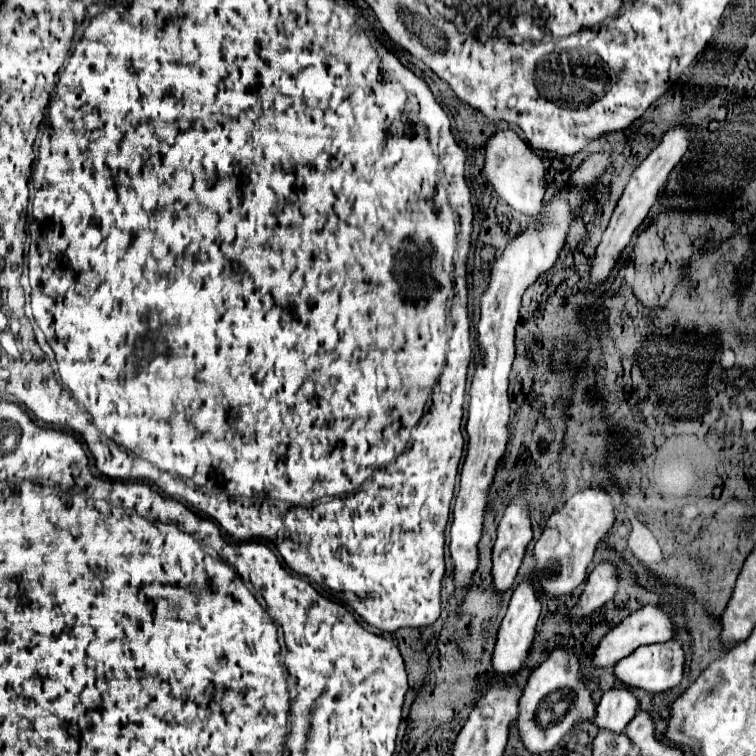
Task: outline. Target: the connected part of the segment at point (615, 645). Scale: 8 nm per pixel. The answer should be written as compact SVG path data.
M644 606L642 610L630 614L626 620L622 620L618 626L610 628L610 632L600 640L600 644L596 646L594 654L592 654L592 668L610 668L614 666L618 660L630 656L632 652L636 652L640 646L648 646L648 644L658 644L658 642L668 642L674 636L674 626L670 622L670 618L666 616L664 608L658 606Z

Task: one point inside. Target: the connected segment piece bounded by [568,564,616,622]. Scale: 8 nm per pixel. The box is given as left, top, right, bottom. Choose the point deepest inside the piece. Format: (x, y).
(601, 585)

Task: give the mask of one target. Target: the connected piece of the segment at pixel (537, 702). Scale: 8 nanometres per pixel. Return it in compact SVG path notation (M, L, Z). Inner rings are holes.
M556 648L550 654L550 658L530 674L528 684L518 700L520 710L518 710L518 718L516 718L520 740L530 754L550 752L562 740L562 736L572 730L572 726L578 720L594 718L594 702L590 700L590 692L580 682L578 672L580 672L578 658L570 652L566 652L564 648ZM554 692L564 692L558 702L550 700L550 696Z

